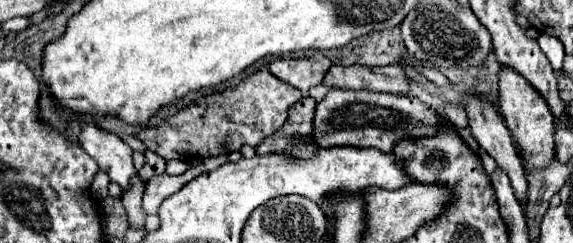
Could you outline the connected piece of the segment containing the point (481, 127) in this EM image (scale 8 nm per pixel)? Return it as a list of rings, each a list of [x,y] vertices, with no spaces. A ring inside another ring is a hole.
[[[467,92],[467,94],[469,94],[469,98],[465,98],[465,108],[467,108],[465,112],[467,112],[469,120],[471,120],[471,132],[473,132],[475,140],[477,140],[479,146],[497,162],[497,166],[507,172],[507,176],[509,176],[509,180],[511,180],[511,186],[513,186],[513,192],[515,192],[519,204],[523,206],[523,210],[527,210],[527,188],[529,188],[529,184],[527,184],[527,178],[525,178],[523,160],[521,160],[521,156],[519,156],[519,152],[517,152],[517,148],[515,148],[515,144],[513,144],[513,138],[511,138],[509,128],[507,128],[505,122],[497,116],[497,112],[495,112],[495,108],[493,108],[491,104],[481,104],[481,102],[477,100],[477,94],[475,94],[475,92]]]

